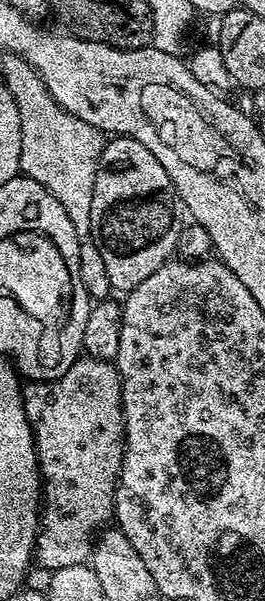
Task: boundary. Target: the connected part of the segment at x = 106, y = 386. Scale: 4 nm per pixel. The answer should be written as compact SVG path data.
M80 357L64 373L64 377L49 381L30 381L22 387L22 404L34 431L34 447L38 450L38 469L42 476L42 493L40 496L40 526L38 538L34 541L33 562L38 563L46 570L53 573L60 569L68 569L68 565L86 563L93 556L96 546L96 536L107 526L106 522L114 519L114 495L118 489L118 476L122 469L122 449L126 441L126 426L122 423L122 380L118 377L118 368L113 362L105 363L99 359Z

